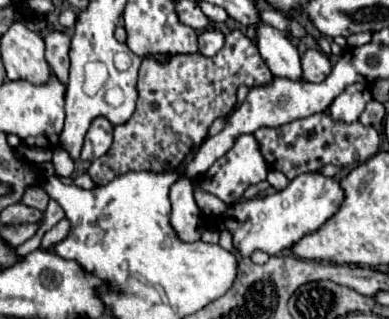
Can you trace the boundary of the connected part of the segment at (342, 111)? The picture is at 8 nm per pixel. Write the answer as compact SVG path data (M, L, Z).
M353 83L349 85L341 95L335 97L335 101L329 105L327 113L331 115L331 119L335 121L345 121L345 123L353 123L359 119L359 115L363 113L367 101L371 101L371 91L369 87L361 85L361 83Z

